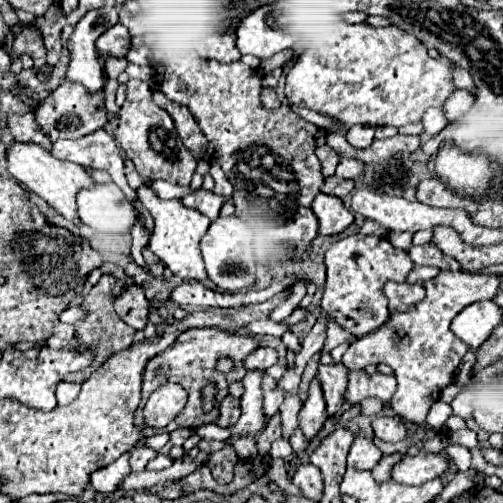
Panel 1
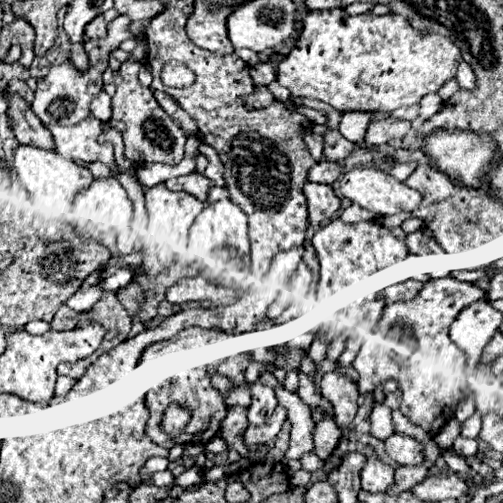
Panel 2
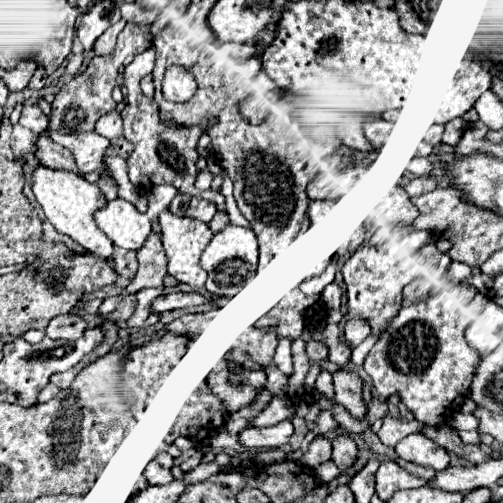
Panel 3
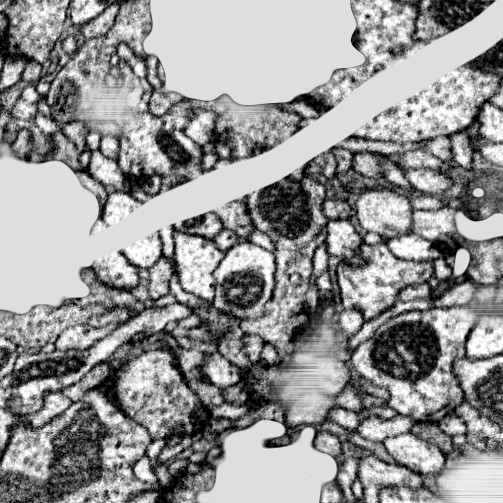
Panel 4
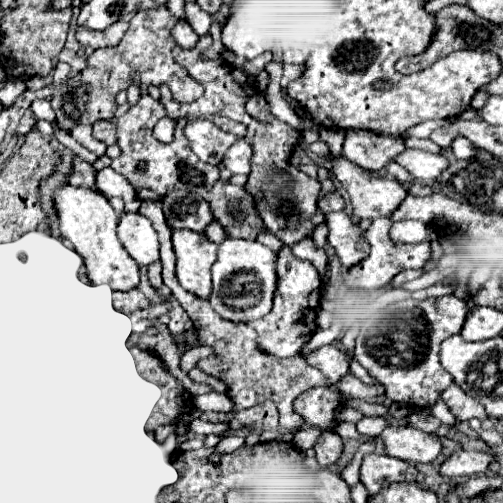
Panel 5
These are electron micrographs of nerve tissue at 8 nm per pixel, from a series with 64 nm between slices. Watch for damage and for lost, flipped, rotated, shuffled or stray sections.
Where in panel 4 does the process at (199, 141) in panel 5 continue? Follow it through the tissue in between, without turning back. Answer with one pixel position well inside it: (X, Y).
(201, 129)

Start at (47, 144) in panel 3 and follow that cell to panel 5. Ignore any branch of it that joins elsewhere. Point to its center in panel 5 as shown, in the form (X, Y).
(82, 174)

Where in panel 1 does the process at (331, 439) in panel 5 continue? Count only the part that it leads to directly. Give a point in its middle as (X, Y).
(314, 414)

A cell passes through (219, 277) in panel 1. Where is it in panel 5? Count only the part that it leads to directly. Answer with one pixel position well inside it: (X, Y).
(243, 279)

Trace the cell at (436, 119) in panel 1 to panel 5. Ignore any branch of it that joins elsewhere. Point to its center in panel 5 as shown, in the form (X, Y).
(464, 150)

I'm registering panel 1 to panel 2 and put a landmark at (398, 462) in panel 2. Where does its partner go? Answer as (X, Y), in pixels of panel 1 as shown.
(387, 443)

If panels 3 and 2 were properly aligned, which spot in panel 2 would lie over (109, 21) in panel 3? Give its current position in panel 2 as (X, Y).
(101, 7)

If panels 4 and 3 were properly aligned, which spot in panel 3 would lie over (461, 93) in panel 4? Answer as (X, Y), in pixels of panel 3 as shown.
(463, 84)

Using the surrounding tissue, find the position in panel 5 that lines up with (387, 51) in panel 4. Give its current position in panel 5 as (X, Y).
(395, 66)

